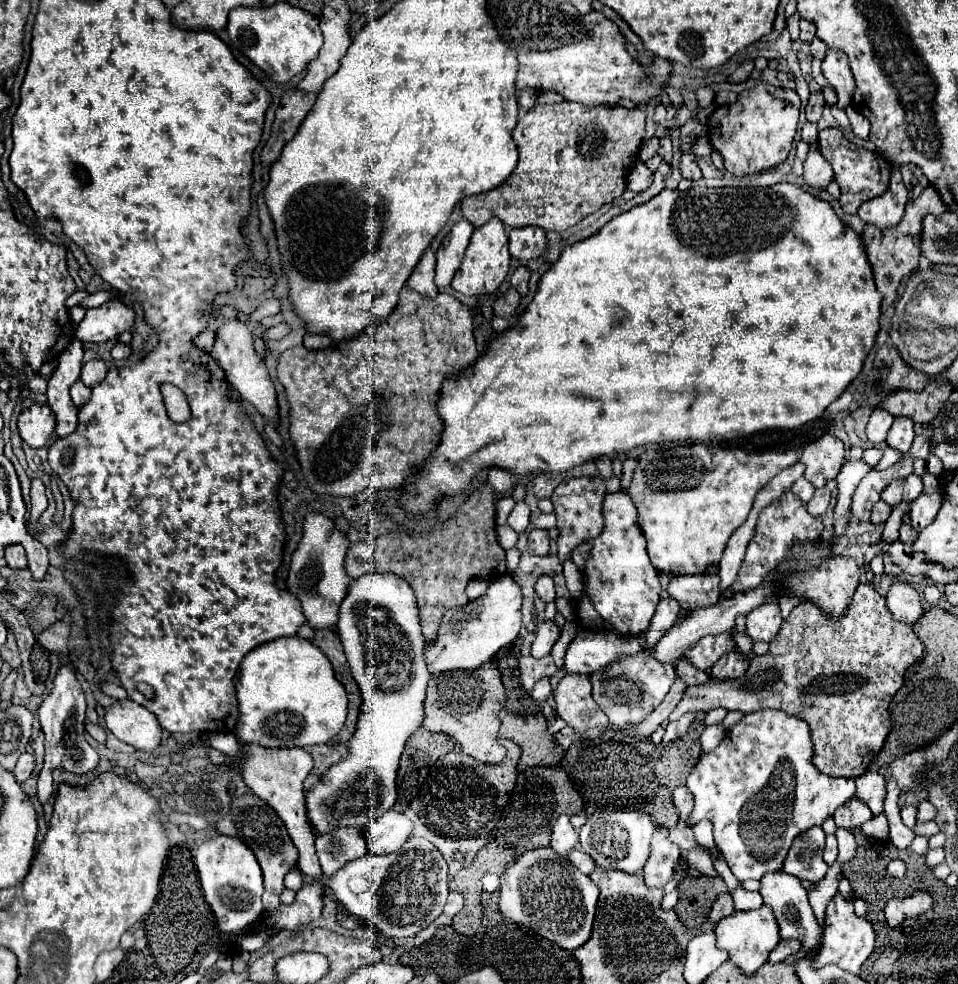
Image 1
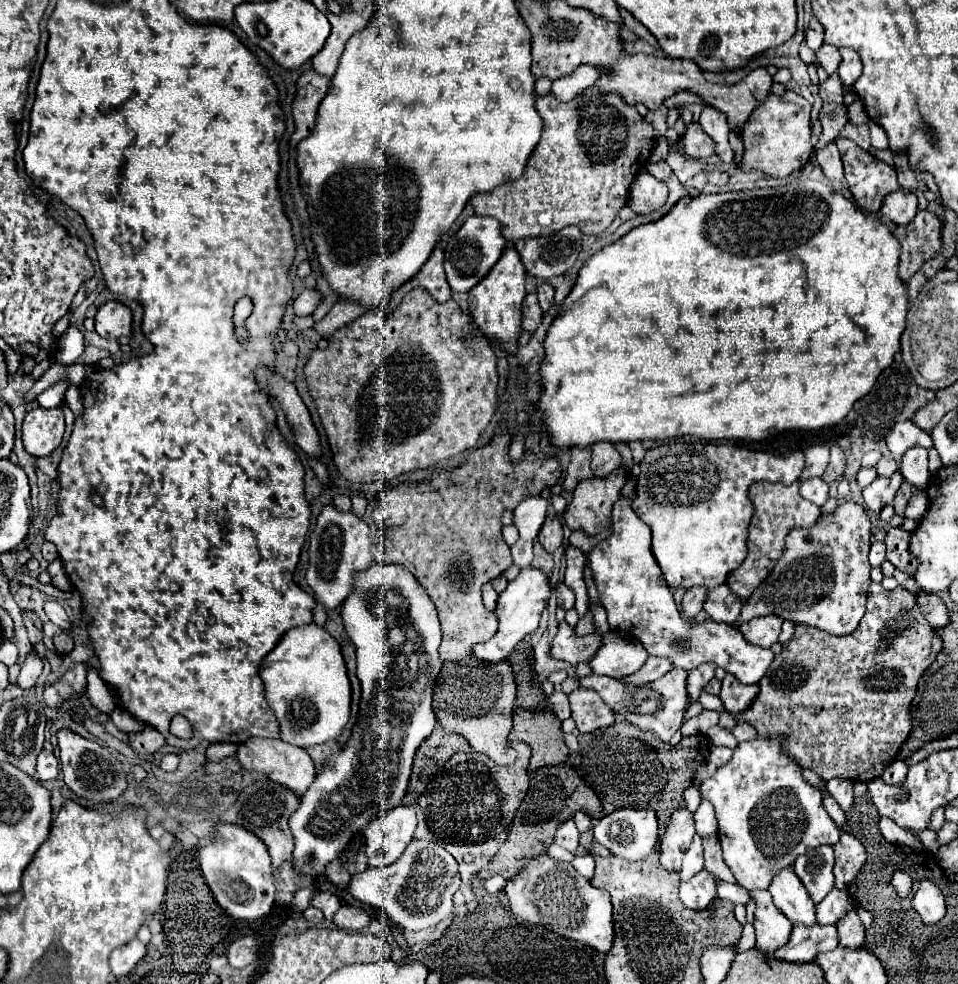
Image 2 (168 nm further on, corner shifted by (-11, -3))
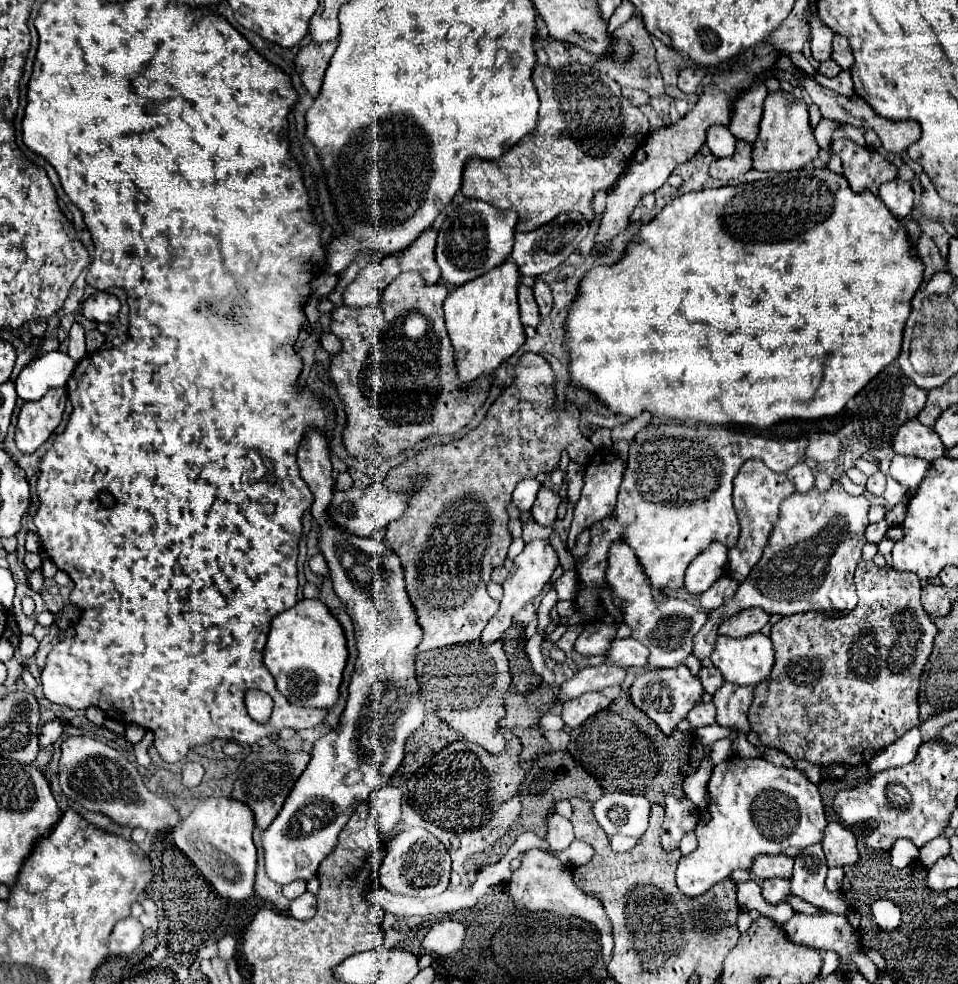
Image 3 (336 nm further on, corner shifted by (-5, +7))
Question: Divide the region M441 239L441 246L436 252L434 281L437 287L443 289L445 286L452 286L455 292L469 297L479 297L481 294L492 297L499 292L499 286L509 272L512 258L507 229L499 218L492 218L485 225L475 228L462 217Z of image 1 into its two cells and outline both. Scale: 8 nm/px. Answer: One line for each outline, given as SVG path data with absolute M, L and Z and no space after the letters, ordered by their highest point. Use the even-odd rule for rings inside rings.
M462 217L446 236L441 237L441 246L437 248L436 252L434 277L435 285L440 289L450 286L453 277L461 269L473 231L475 231L475 226Z
M492 218L485 225L475 228L473 231L461 269L453 277L450 286L455 292L465 294L465 296L479 297L483 294L492 297L499 292L499 286L503 284L509 272L511 258L507 229L499 218Z

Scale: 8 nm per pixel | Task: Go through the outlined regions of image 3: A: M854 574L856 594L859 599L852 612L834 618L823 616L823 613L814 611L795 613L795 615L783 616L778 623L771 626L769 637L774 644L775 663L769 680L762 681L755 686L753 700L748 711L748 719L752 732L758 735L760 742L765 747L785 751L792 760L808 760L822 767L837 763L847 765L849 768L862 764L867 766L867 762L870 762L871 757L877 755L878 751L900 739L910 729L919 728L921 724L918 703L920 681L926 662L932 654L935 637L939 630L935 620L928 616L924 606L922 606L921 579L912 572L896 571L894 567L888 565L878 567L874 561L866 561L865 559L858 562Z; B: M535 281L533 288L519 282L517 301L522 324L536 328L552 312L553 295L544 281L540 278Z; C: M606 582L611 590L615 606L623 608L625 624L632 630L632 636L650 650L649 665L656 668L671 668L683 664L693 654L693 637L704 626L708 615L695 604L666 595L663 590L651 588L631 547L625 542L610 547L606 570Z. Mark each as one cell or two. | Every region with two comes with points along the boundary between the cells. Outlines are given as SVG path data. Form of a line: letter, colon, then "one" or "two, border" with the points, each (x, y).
A: one
B: two, border (533, 288), (532, 292), (541, 319)
C: one

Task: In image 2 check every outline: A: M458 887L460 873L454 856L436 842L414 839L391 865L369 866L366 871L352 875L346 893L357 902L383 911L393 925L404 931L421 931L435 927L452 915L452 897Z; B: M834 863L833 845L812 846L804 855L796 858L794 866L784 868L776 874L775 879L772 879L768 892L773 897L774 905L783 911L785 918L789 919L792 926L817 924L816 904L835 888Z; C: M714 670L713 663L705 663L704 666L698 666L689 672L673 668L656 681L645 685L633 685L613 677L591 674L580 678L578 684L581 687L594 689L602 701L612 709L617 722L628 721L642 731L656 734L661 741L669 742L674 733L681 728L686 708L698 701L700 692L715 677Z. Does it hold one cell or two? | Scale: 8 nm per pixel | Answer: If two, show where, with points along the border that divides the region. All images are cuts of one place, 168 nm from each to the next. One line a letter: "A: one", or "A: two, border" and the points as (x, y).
A: one
B: two, border (793, 866), (792, 870), (815, 904)
C: two, border (688, 672), (685, 691), (689, 703)

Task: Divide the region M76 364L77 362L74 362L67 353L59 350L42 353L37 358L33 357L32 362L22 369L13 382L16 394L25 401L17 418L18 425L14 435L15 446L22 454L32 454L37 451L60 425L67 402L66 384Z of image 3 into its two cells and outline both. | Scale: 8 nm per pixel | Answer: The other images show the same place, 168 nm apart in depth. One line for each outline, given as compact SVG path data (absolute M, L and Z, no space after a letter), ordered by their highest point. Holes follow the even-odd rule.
M59 350L33 357L13 382L16 394L23 401L30 402L41 399L52 387L66 388L76 364L67 353Z
M52 387L41 399L25 402L20 409L15 446L22 454L32 454L48 441L60 425L67 402L65 387Z

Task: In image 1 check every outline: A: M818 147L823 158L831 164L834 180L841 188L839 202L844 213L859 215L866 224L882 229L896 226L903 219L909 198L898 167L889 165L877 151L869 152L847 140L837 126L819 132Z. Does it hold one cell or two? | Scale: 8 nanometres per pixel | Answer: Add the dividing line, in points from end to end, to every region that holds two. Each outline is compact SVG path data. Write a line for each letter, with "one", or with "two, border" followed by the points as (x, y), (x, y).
A: two, border (892, 167), (885, 191), (871, 199), (867, 199), (858, 208), (857, 214)

